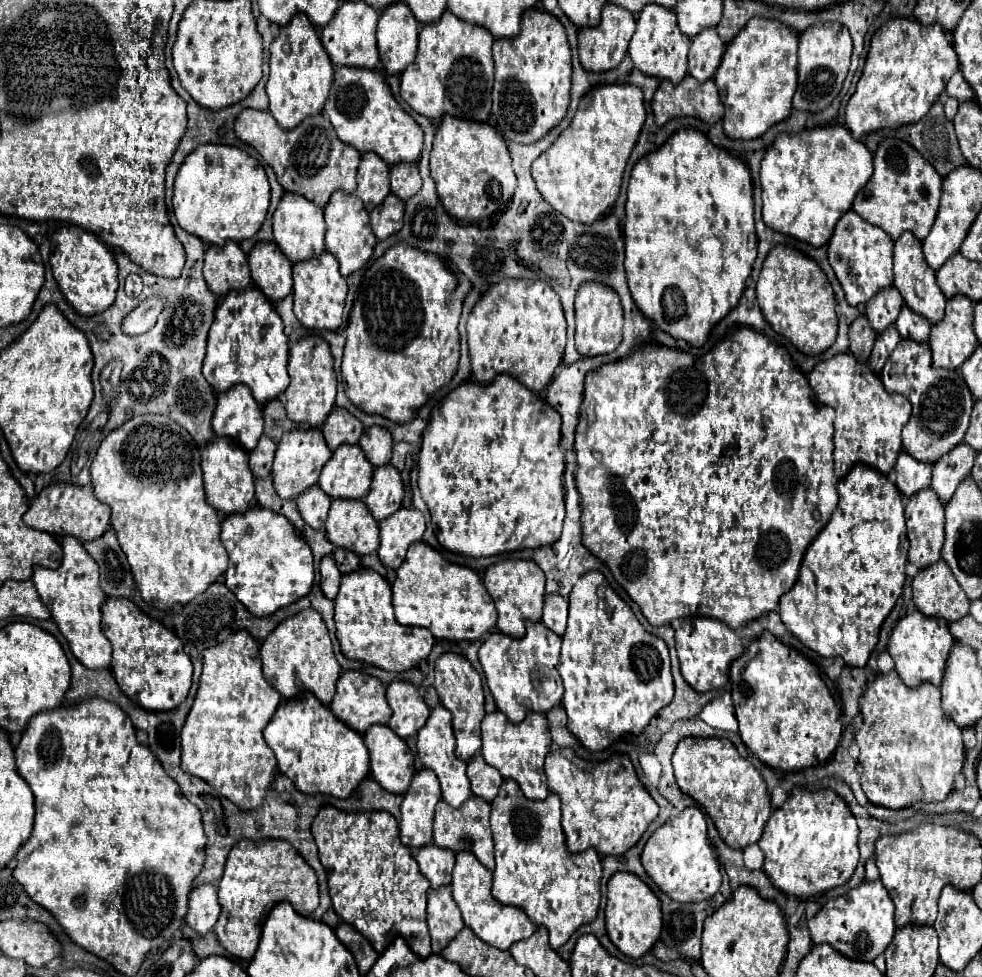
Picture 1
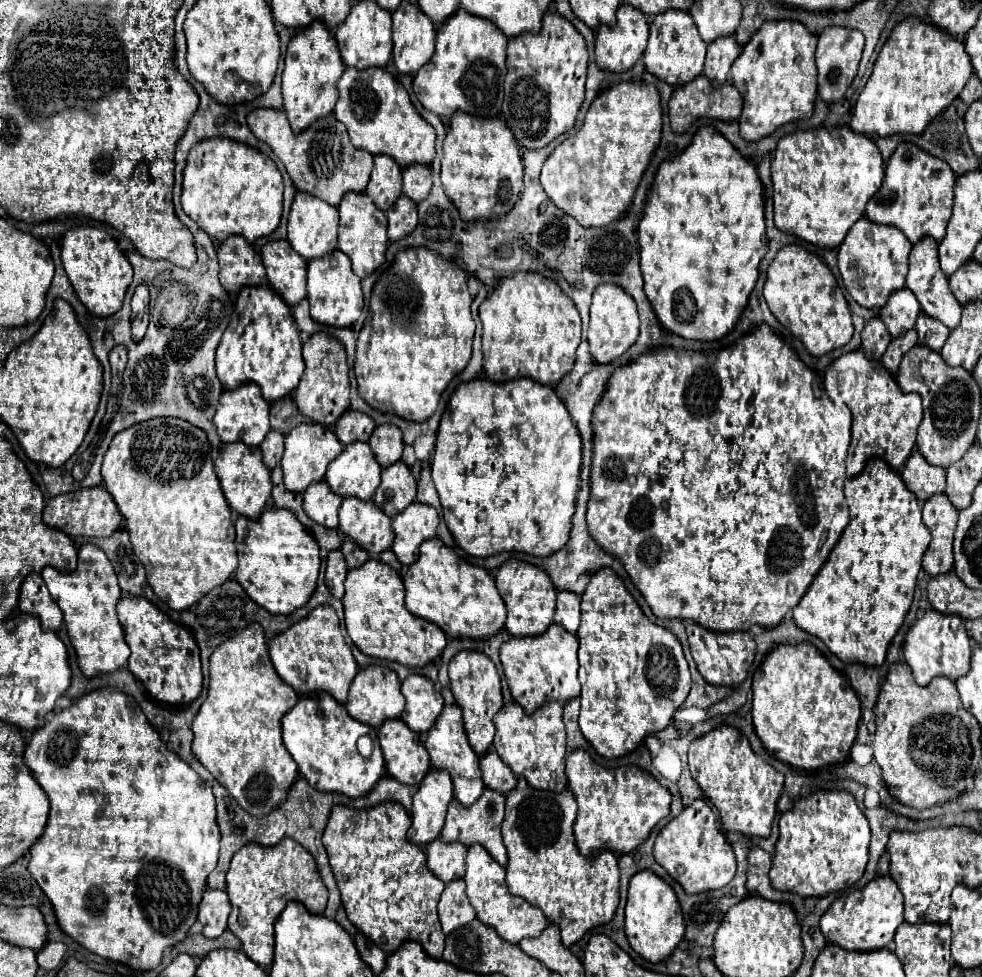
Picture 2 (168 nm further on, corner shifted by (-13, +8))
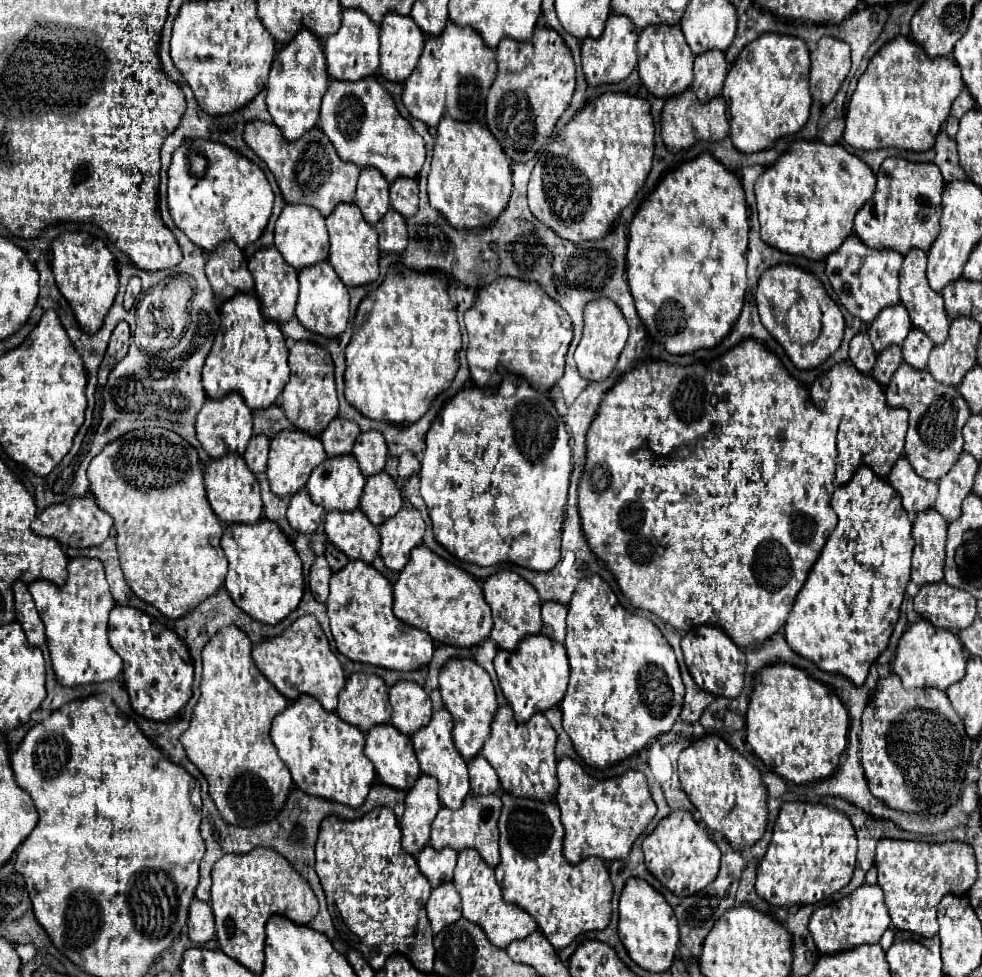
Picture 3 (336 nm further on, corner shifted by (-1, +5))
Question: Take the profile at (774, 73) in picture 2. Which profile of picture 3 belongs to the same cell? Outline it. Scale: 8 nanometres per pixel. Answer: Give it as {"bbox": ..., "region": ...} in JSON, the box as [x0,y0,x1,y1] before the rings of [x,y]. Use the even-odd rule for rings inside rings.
{"bbox":[722,33,812,153],"region":[[[766,33],[742,49],[722,89],[730,113],[730,137],[738,151],[756,153],[768,149],[774,139],[804,127],[812,105],[808,73],[810,51],[800,37]]]}

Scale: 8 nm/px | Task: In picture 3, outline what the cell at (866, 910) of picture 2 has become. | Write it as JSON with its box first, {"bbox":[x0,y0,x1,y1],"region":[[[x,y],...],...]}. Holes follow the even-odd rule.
{"bbox":[810,883,890,953],"region":[[[864,883],[848,897],[834,901],[826,907],[818,907],[810,917],[810,933],[814,937],[816,947],[820,953],[838,953],[846,951],[848,947],[858,947],[864,943],[878,943],[882,933],[890,927],[890,915],[884,903],[884,891],[878,885]]]}

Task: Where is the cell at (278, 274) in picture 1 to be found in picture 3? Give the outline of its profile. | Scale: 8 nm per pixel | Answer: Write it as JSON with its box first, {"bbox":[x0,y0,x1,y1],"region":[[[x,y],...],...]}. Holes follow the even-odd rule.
{"bbox":[248,247,298,323],"region":[[[266,247],[256,251],[254,257],[248,261],[248,269],[254,277],[256,295],[262,303],[262,313],[266,315],[266,319],[272,319],[276,323],[290,321],[294,317],[294,305],[298,299],[298,271],[282,259],[276,247]]]}

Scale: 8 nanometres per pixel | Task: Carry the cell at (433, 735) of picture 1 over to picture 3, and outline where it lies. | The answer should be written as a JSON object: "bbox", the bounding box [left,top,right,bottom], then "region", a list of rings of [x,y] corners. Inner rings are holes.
{"bbox":[412,709,470,809],"region":[[[440,709],[432,715],[432,721],[426,727],[422,727],[422,731],[416,731],[412,735],[412,741],[414,741],[414,749],[416,749],[416,757],[418,757],[422,773],[436,777],[440,783],[440,789],[438,789],[440,803],[448,809],[458,809],[462,807],[464,797],[470,791],[470,783],[468,783],[466,761],[462,759],[462,755],[458,753],[452,741],[452,725],[454,725],[452,715],[446,709]]]}

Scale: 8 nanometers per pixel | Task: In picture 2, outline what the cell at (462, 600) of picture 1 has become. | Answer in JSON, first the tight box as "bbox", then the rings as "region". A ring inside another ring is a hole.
{"bbox":[404,538,506,638],"region":[[[440,538],[422,542],[418,560],[404,576],[406,608],[428,622],[438,624],[454,638],[490,638],[504,628],[506,606],[494,586],[494,578],[480,566],[472,566],[460,558],[452,548],[444,546]]]}

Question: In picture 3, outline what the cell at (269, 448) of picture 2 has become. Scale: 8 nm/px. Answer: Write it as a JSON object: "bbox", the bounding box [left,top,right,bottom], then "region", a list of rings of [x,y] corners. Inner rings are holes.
{"bbox":[244,435,270,473],"region":[[[258,435],[258,437],[250,439],[248,449],[244,453],[244,459],[246,459],[246,463],[248,463],[248,467],[250,467],[252,473],[266,471],[268,449],[270,449],[270,439],[266,435]]]}

